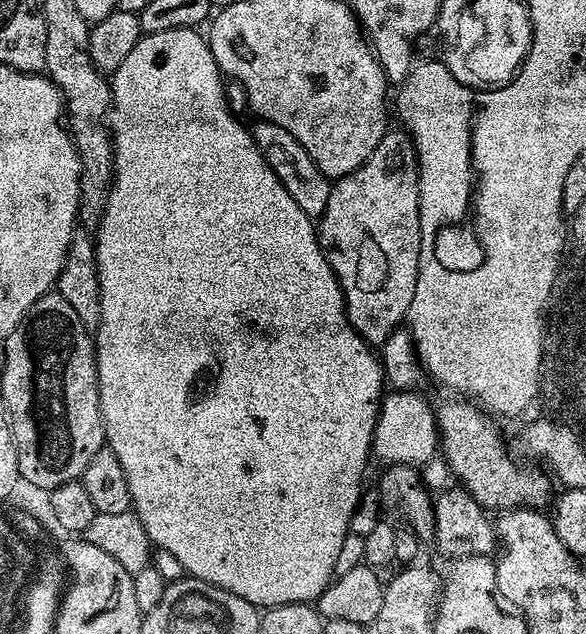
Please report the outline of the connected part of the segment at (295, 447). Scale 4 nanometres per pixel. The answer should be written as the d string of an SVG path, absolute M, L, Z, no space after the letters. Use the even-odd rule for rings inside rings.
M176 28L175 30L163 30L142 35L139 43L131 50L131 54L127 54L127 58L123 58L121 65L111 73L113 182L109 185L109 196L101 225L95 233L97 273L101 287L101 323L95 329L99 406L101 407L101 421L105 427L105 443L111 450L115 450L115 458L119 458L119 466L123 466L123 474L127 474L127 486L131 490L131 498L133 499L132 511L136 512L142 522L149 535L150 543L157 548L167 550L167 554L175 554L175 558L179 558L182 569L188 575L208 584L219 586L228 592L233 592L239 598L254 604L258 610L268 610L278 608L280 604L316 601L324 588L329 585L329 581L333 579L335 575L333 567L335 562L339 562L339 550L343 550L343 538L350 535L351 518L363 504L361 483L365 480L365 471L368 470L369 460L371 461L373 456L373 435L377 425L377 415L381 412L381 399L386 391L387 381L385 370L381 367L381 361L375 355L374 349L366 344L365 339L354 330L349 321L349 314L345 309L345 291L341 289L337 275L333 273L327 262L325 251L321 248L321 241L317 239L314 217L303 214L303 210L299 210L295 198L291 198L291 194L287 194L287 186L283 186L283 182L279 182L275 170L271 170L271 166L267 164L267 158L263 158L259 146L253 141L252 131L248 127L244 128L233 117L233 112L229 109L229 100L225 97L224 82L226 83L226 81L223 79L221 68L211 54L208 39L202 33L200 36L199 33L197 28ZM208 372L213 375L213 385L210 386L209 392L203 393L197 401L193 401L193 383L200 376L207 375Z

